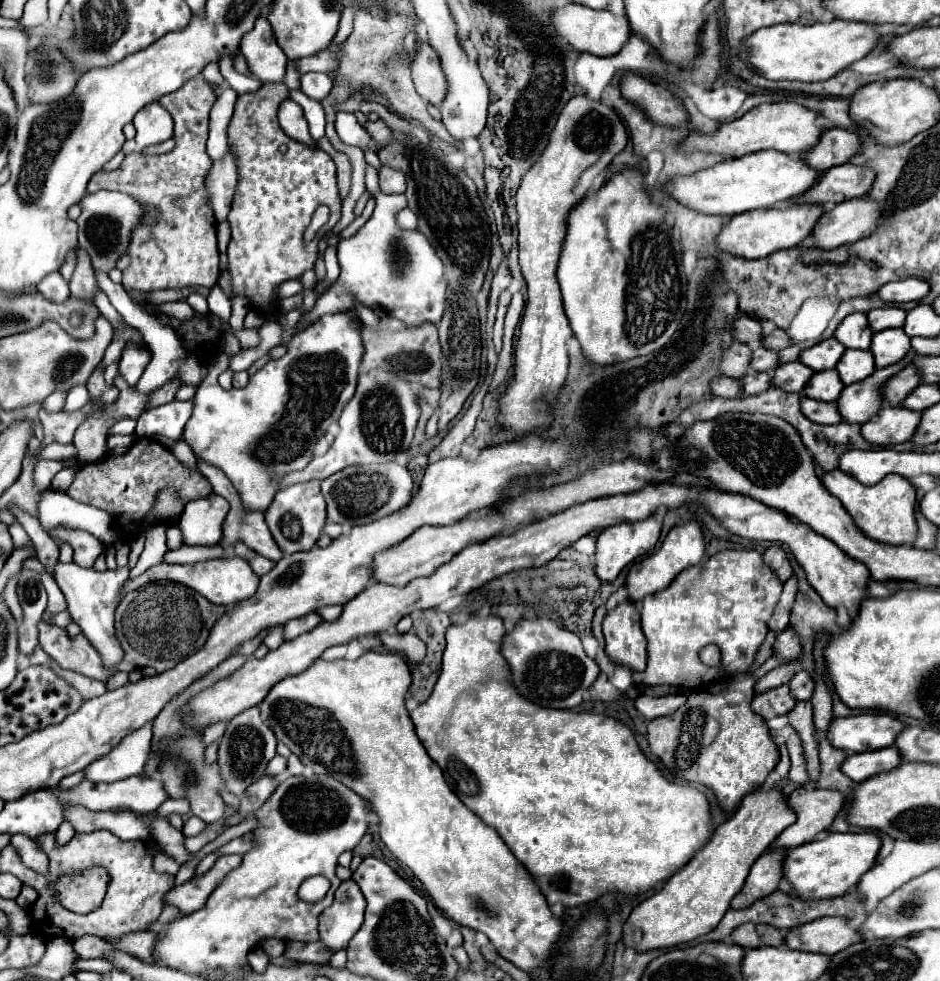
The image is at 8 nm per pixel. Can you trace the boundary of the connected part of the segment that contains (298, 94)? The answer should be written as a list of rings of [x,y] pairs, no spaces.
[[[295,90],[291,92],[291,100],[295,100],[297,104],[303,106],[305,110],[305,118],[309,122],[309,130],[311,130],[311,136],[315,140],[323,138],[325,136],[325,114],[323,114],[323,106],[321,102],[305,96],[301,90]]]

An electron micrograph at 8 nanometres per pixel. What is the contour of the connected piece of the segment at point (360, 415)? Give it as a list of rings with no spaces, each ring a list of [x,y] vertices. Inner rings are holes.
[[[371,370],[371,374],[359,374],[357,392],[351,402],[345,406],[339,420],[339,434],[327,454],[313,458],[307,468],[287,474],[281,486],[289,486],[295,482],[307,480],[325,480],[331,474],[357,464],[385,464],[395,458],[395,454],[409,450],[413,432],[419,420],[419,406],[415,406],[415,390],[409,382],[401,382],[401,378],[393,376],[385,370]]]

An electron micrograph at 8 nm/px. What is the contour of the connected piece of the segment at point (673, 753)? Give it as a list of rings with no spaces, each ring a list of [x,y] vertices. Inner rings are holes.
[[[735,674],[721,692],[689,694],[687,702],[677,712],[673,712],[671,716],[655,718],[647,726],[647,730],[651,730],[649,748],[667,766],[667,770],[677,778],[683,778],[687,782],[699,782],[699,784],[711,788],[719,806],[725,812],[733,812],[741,804],[741,800],[747,794],[751,794],[751,790],[757,790],[759,786],[763,786],[767,774],[779,762],[779,750],[777,750],[775,742],[771,740],[765,720],[759,718],[751,710],[753,686],[755,686],[755,678],[751,674]]]

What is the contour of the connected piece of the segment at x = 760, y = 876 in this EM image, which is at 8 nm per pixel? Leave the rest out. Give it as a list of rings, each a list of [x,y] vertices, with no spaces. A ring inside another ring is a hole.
[[[773,850],[773,852],[761,854],[761,858],[749,870],[743,890],[731,900],[731,908],[735,908],[735,910],[749,908],[753,902],[775,892],[779,880],[783,878],[781,860],[783,860],[783,850]]]

